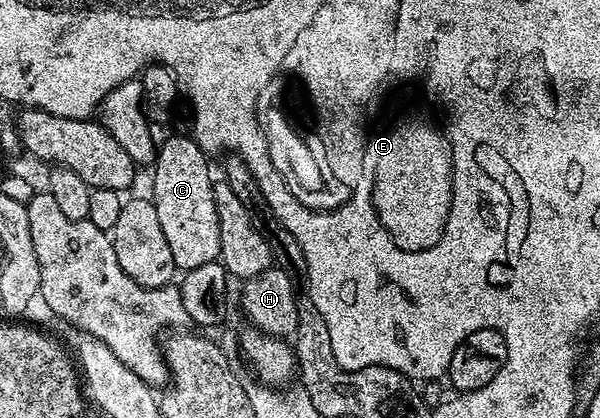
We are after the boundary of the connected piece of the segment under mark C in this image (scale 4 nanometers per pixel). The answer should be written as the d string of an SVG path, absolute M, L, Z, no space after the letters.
M186 134L186 136L170 136L166 141L161 141L158 144L158 159L152 165L152 171L154 171L154 193L152 193L152 199L156 206L156 214L160 217L160 226L164 229L164 238L168 238L168 250L172 250L174 266L178 270L204 266L204 262L212 262L220 257L220 226L218 225L216 202L214 201L215 181L213 179L210 180L210 164L206 160L209 160L207 153L203 152L201 146L194 141L193 135Z

